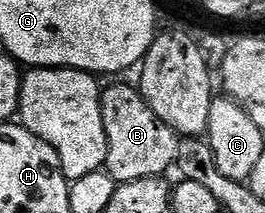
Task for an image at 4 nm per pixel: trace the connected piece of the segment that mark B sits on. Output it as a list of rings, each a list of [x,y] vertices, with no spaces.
[[[135,85],[132,86],[107,86],[103,87],[102,93],[100,95],[100,107],[102,108],[102,120],[104,121],[104,127],[106,128],[106,140],[108,141],[108,155],[104,161],[104,166],[106,167],[107,174],[112,177],[117,184],[122,182],[133,182],[134,180],[144,180],[146,178],[158,178],[167,175],[167,170],[170,171],[176,165],[176,153],[181,144],[181,139],[178,137],[175,130],[169,128],[169,126],[159,118],[150,108],[150,104],[146,104],[146,100],[140,94],[139,89]]]

